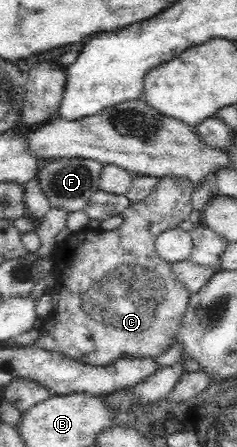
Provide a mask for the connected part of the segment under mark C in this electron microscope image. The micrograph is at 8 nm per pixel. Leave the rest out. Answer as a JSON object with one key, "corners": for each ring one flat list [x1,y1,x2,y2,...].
{"corners":[[165,175,165,177,157,178,155,187,151,189,151,193,147,195,141,202,130,202,127,209,122,213,121,225,113,230,103,230,103,228,91,229,86,227,76,233,71,233,67,241,65,241,65,247,69,249,70,259,66,259,66,267,72,270,57,271,57,284,59,289,59,305,55,311,51,313,51,317,45,320,43,327,39,326,37,329,39,332,38,337,35,337,33,345,39,349,47,351,55,351,67,356,82,364,91,364,93,367,103,367,110,363,115,363,115,360,119,358,156,358,158,355,165,353,173,343,175,343,175,333,177,333,177,327,179,326,179,319,182,319,185,314,185,309,189,301,190,292,178,281,174,271,171,269,171,264,164,259,161,259,154,246,156,237,167,231,168,229,177,228,184,219,190,217,190,213,193,211,193,205,191,204,191,193,194,191,194,185,184,179,183,177,176,177,176,175]]}

